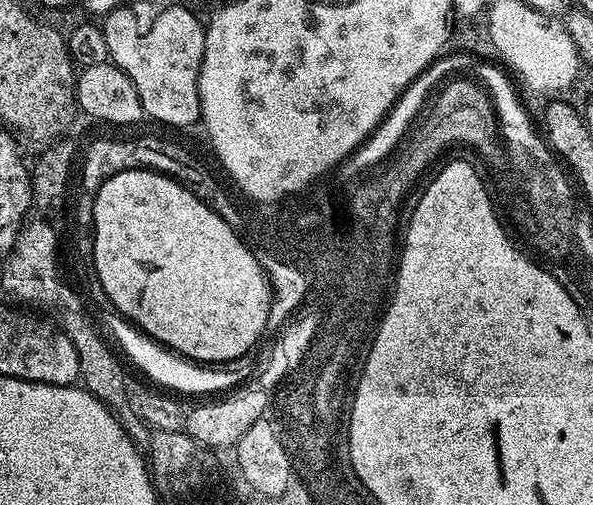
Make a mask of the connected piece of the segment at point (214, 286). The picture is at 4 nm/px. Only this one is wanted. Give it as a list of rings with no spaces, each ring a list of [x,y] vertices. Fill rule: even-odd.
[[[140,168],[137,170],[126,170],[120,174],[114,174],[109,181],[103,183],[102,190],[97,190],[95,200],[94,217],[94,244],[96,274],[100,278],[104,292],[109,296],[112,304],[117,304],[127,315],[134,316],[147,330],[154,331],[159,337],[167,342],[175,342],[180,349],[188,349],[189,353],[199,358],[227,358],[227,354],[239,354],[243,346],[256,344],[263,334],[267,322],[271,318],[271,299],[273,291],[271,283],[267,281],[266,274],[260,259],[251,254],[251,247],[246,241],[232,230],[229,223],[215,214],[196,194],[192,194],[184,185],[175,181],[174,178],[156,172],[151,168]]]

